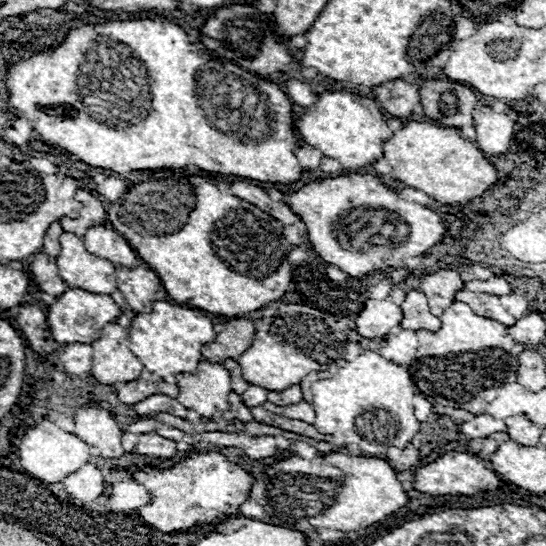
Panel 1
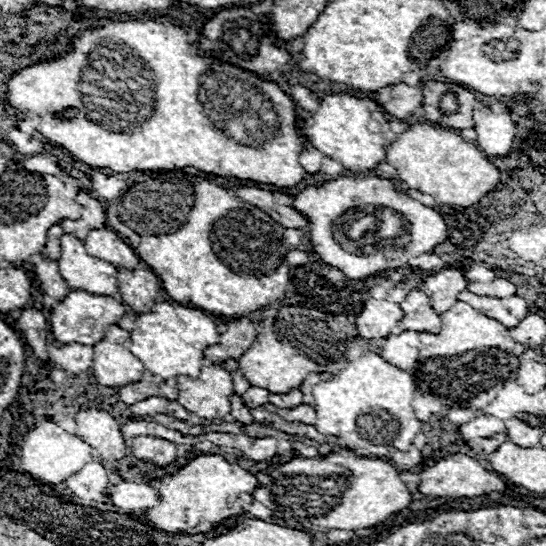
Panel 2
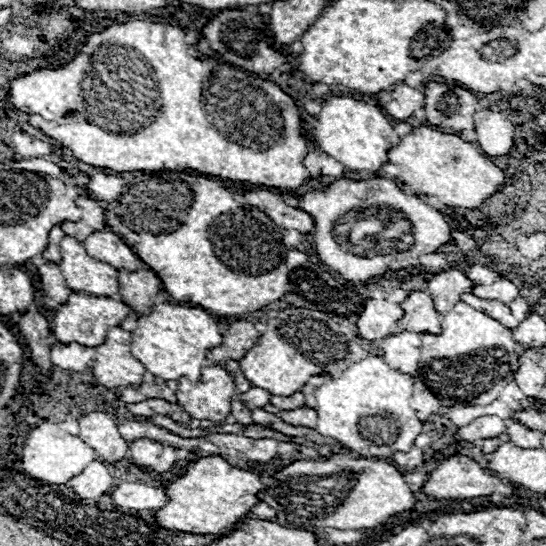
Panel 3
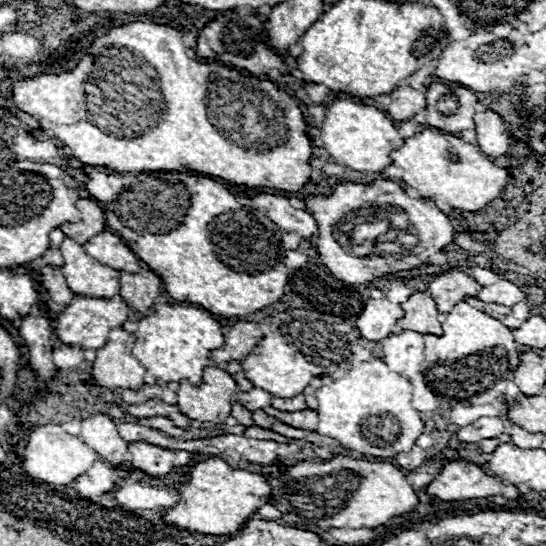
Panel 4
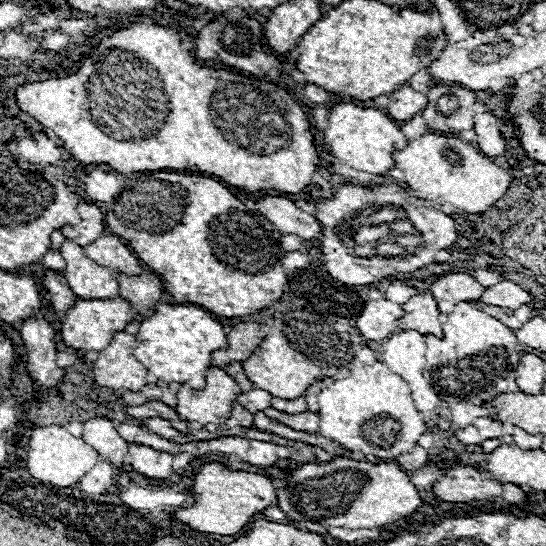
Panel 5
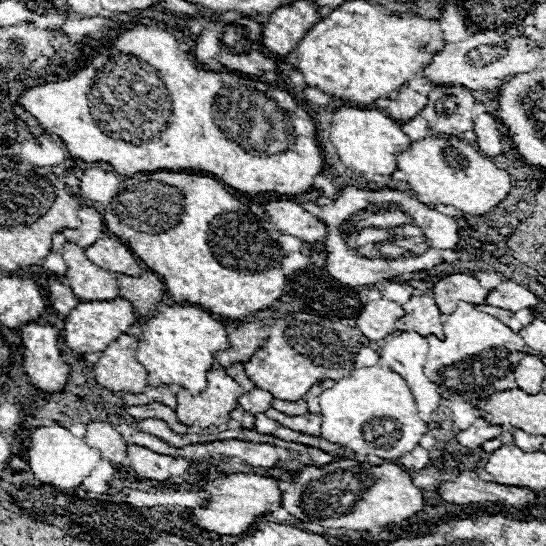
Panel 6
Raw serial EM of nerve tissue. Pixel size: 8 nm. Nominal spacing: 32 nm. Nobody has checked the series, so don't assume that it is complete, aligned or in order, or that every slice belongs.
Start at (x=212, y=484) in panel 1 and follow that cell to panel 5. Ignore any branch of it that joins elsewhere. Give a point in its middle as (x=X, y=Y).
(x=225, y=502)

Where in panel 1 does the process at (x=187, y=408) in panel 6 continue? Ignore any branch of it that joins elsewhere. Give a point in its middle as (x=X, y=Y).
(x=207, y=391)

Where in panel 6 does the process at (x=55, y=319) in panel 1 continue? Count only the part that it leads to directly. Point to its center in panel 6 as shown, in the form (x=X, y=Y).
(x=94, y=326)

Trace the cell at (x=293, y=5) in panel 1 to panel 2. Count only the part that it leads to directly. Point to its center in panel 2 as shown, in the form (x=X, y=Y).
(x=293, y=16)

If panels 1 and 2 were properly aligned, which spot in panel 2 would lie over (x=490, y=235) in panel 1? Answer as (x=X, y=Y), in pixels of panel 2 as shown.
(x=490, y=235)

